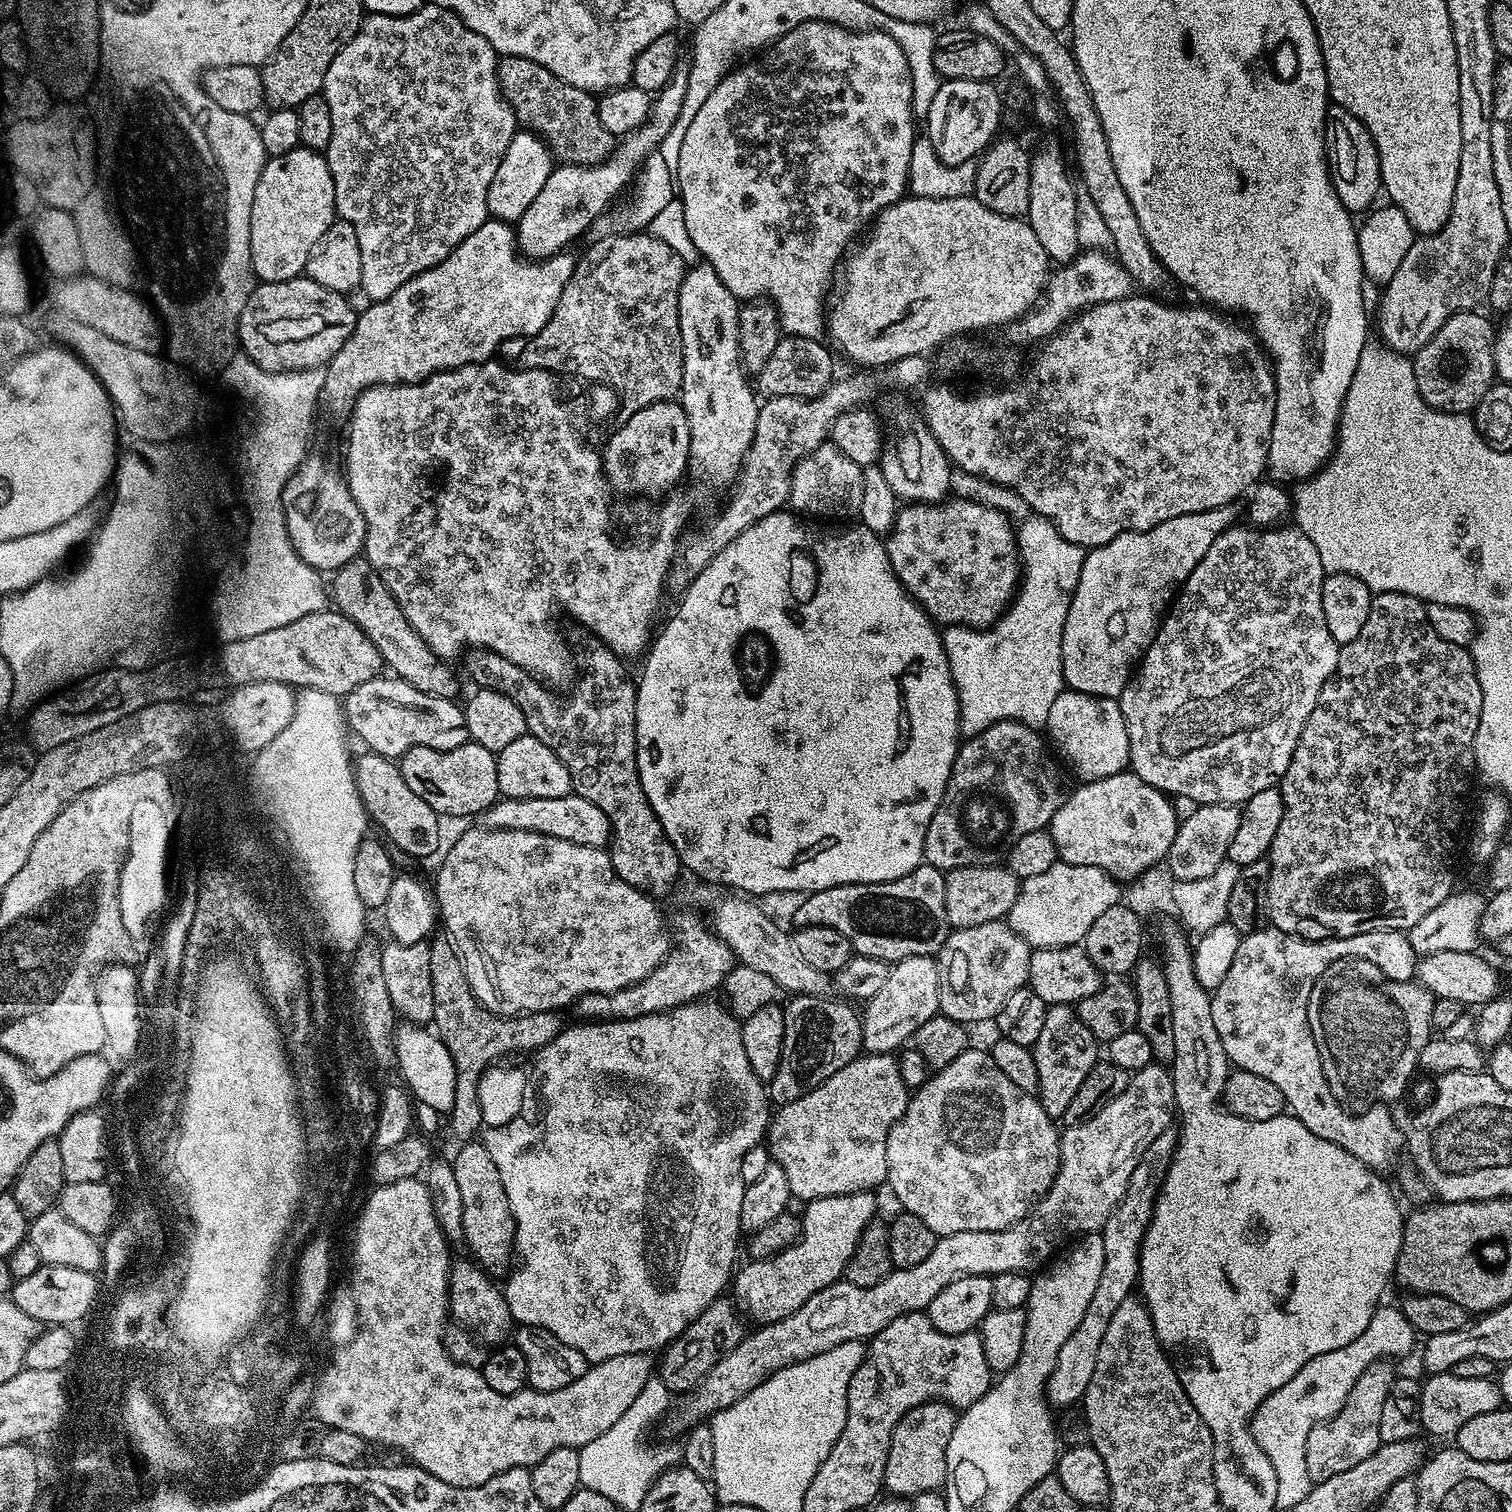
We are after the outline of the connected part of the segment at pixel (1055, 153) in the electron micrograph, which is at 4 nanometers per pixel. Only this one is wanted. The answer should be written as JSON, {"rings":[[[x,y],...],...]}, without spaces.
{"rings":[[[1048,144],[1031,153],[1030,206],[1026,219],[1034,234],[1038,234],[1038,242],[1042,242],[1042,250],[1046,250],[1049,261],[1056,266],[1069,264],[1081,251],[1074,214],[1075,190],[1076,186],[1068,178],[1064,156],[1058,145]]]}

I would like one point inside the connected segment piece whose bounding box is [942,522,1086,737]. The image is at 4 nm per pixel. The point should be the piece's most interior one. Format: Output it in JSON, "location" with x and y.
{"location":[1013,670]}

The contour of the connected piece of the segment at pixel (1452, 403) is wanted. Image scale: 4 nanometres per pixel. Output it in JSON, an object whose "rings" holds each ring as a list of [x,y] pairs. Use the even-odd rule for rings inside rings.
{"rings":[[[1465,310],[1455,312],[1454,315],[1440,327],[1414,354],[1412,365],[1414,366],[1414,378],[1418,382],[1418,394],[1432,408],[1440,412],[1462,412],[1471,413],[1476,404],[1486,394],[1486,390],[1492,387],[1496,376],[1496,363],[1492,358],[1492,345],[1494,343],[1494,328],[1488,325],[1484,316],[1479,316],[1479,311]]]}

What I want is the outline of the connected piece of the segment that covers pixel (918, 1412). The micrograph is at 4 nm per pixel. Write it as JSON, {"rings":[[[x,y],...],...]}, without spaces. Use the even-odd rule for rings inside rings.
{"rings":[[[925,1400],[901,1418],[892,1431],[884,1467],[884,1488],[891,1495],[911,1498],[943,1489],[944,1481],[948,1479],[946,1446],[950,1446],[957,1415],[957,1409],[943,1400]]]}

